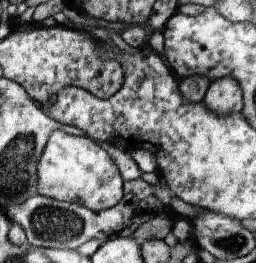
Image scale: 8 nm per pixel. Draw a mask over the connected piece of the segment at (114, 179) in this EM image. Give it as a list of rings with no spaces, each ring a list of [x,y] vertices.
[[[62,130],[51,132],[50,139],[47,140],[46,147],[38,163],[37,176],[37,190],[42,196],[79,204],[95,212],[113,208],[123,197],[123,179],[121,179],[121,173],[119,173],[115,161],[111,159],[111,155],[103,147],[99,147],[98,142],[87,136],[76,136]]]

